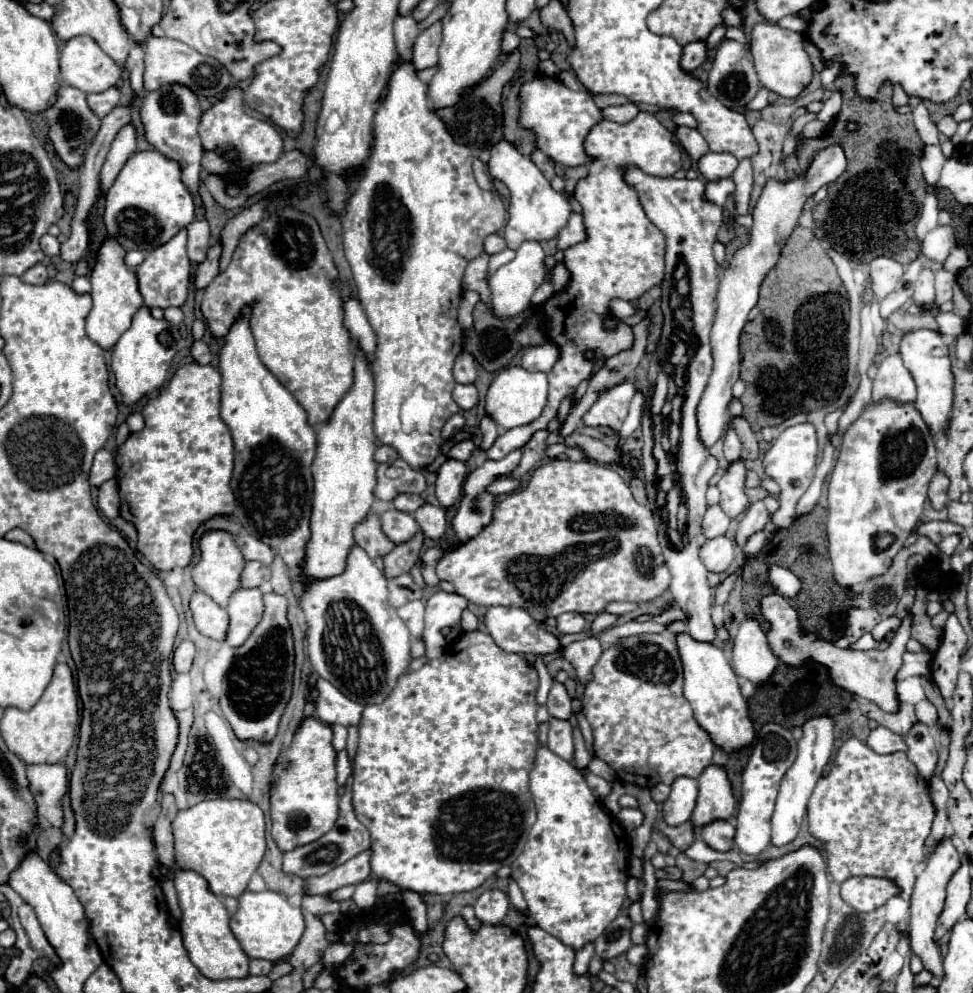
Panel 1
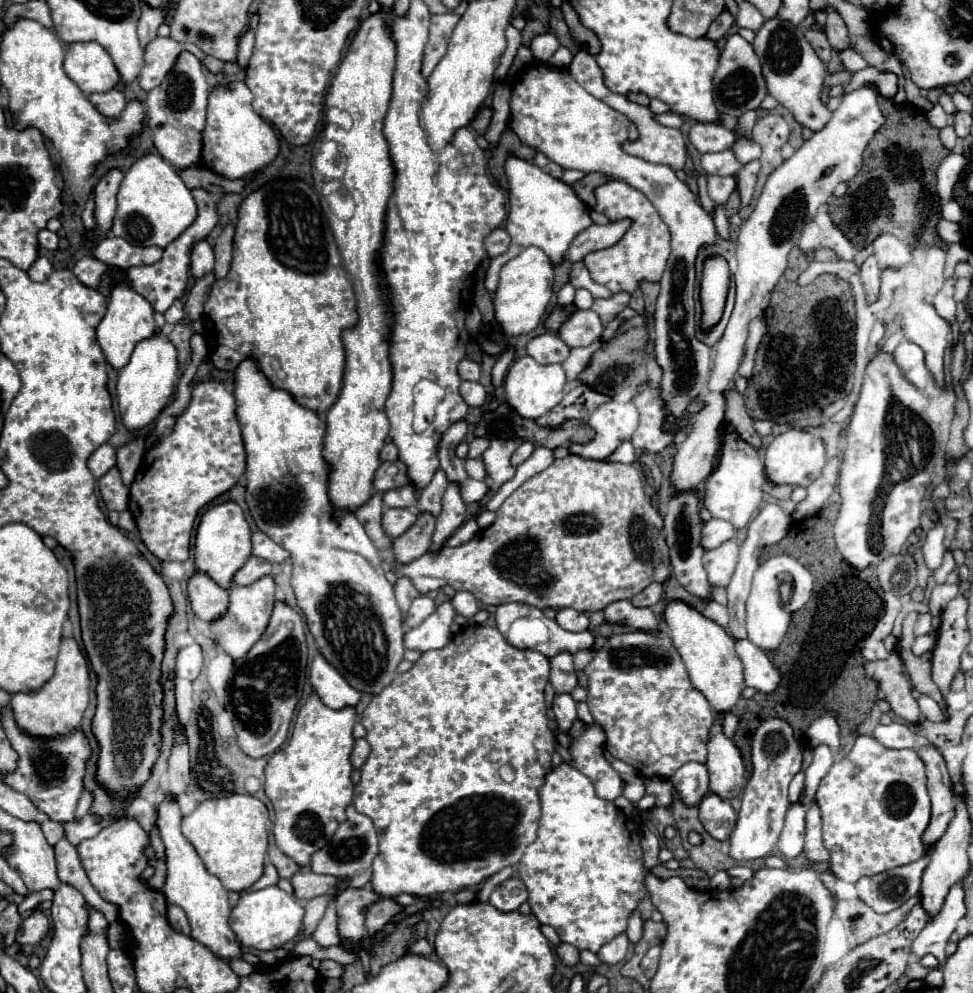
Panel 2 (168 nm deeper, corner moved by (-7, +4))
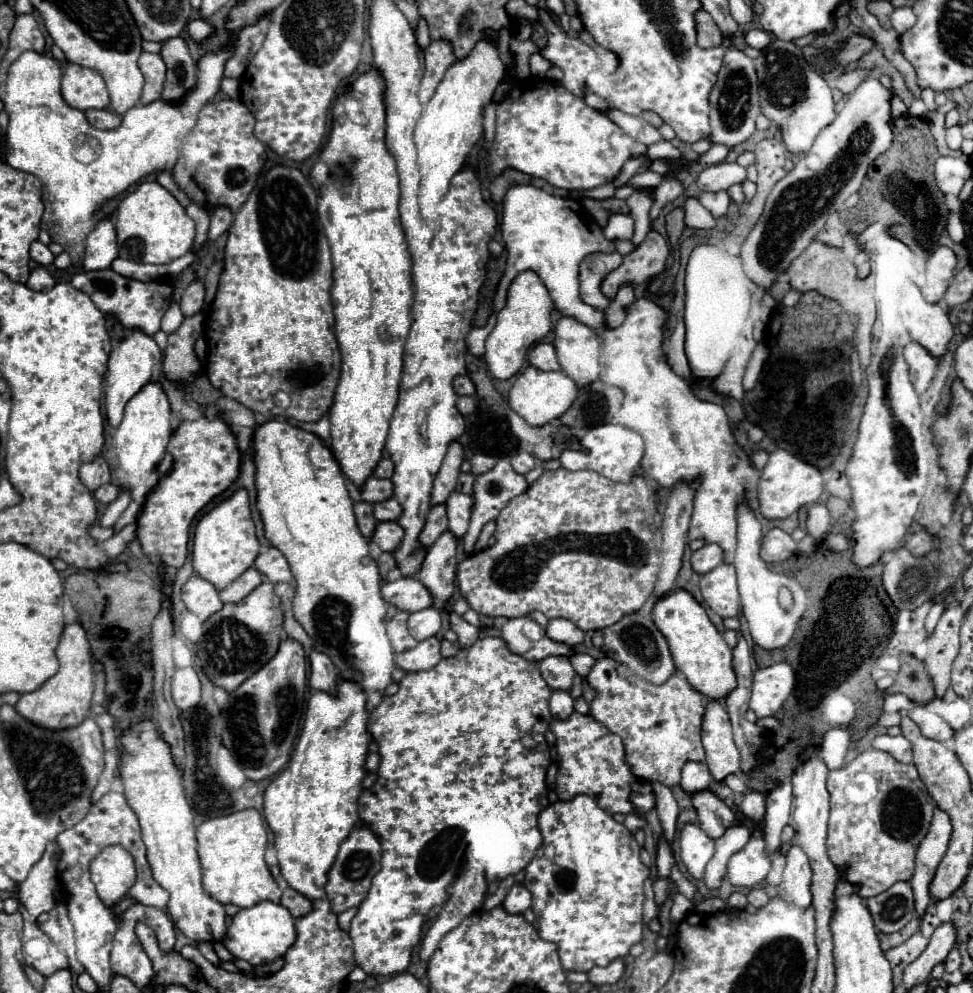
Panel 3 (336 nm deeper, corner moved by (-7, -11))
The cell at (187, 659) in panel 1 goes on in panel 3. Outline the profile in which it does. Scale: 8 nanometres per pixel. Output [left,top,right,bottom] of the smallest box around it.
[173,668,201,710]

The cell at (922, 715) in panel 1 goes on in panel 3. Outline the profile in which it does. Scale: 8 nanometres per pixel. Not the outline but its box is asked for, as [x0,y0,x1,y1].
[907,706,955,742]

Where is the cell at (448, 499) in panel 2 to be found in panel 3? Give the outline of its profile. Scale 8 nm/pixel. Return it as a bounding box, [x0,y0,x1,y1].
[419,532,457,610]

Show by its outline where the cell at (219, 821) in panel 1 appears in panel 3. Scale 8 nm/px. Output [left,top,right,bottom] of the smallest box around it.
[193,808,281,908]

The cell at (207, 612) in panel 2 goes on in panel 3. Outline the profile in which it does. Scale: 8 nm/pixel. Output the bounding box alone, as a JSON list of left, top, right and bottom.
[181,574,223,622]

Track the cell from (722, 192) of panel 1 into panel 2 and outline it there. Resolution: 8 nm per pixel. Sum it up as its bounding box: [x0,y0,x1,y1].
[707,175,737,205]

